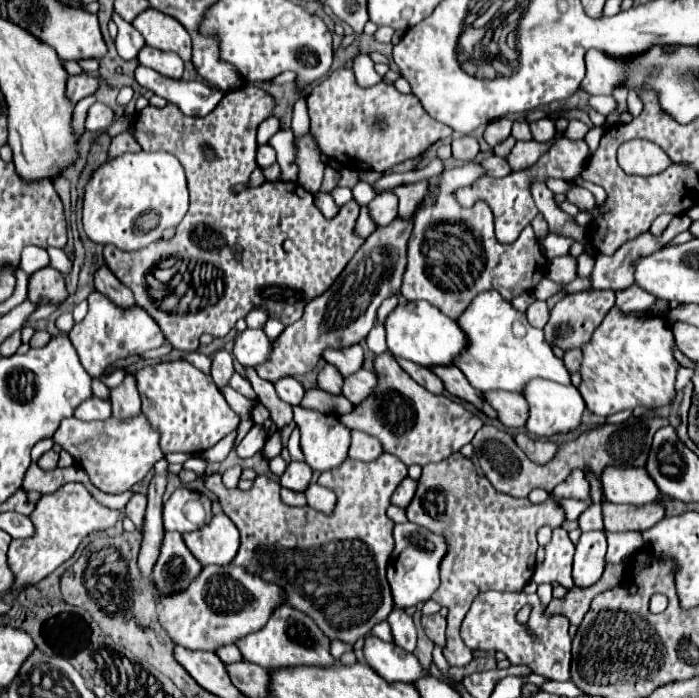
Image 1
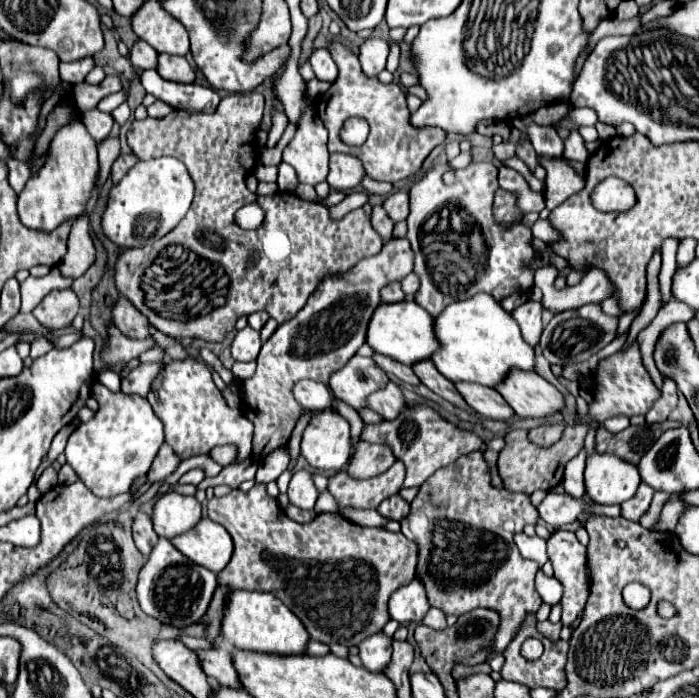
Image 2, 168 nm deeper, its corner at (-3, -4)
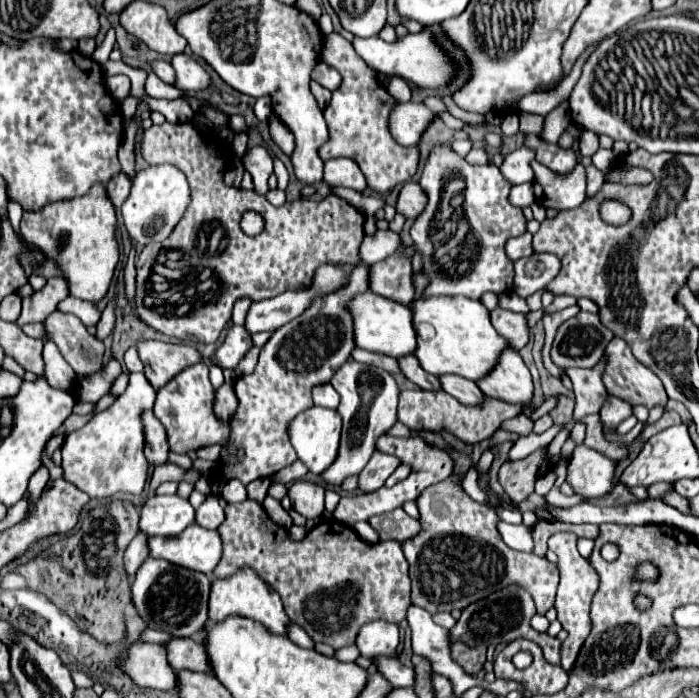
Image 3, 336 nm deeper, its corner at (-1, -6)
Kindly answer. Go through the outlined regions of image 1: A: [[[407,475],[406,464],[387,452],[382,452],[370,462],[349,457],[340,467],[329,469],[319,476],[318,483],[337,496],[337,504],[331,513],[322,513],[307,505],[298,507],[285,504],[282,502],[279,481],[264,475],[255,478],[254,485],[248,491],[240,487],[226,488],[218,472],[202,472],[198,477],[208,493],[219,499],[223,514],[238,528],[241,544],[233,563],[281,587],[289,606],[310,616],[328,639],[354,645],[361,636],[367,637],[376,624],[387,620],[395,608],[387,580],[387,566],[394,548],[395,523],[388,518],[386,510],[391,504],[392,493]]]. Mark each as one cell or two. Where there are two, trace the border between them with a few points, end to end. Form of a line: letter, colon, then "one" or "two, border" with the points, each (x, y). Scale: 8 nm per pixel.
A: one

